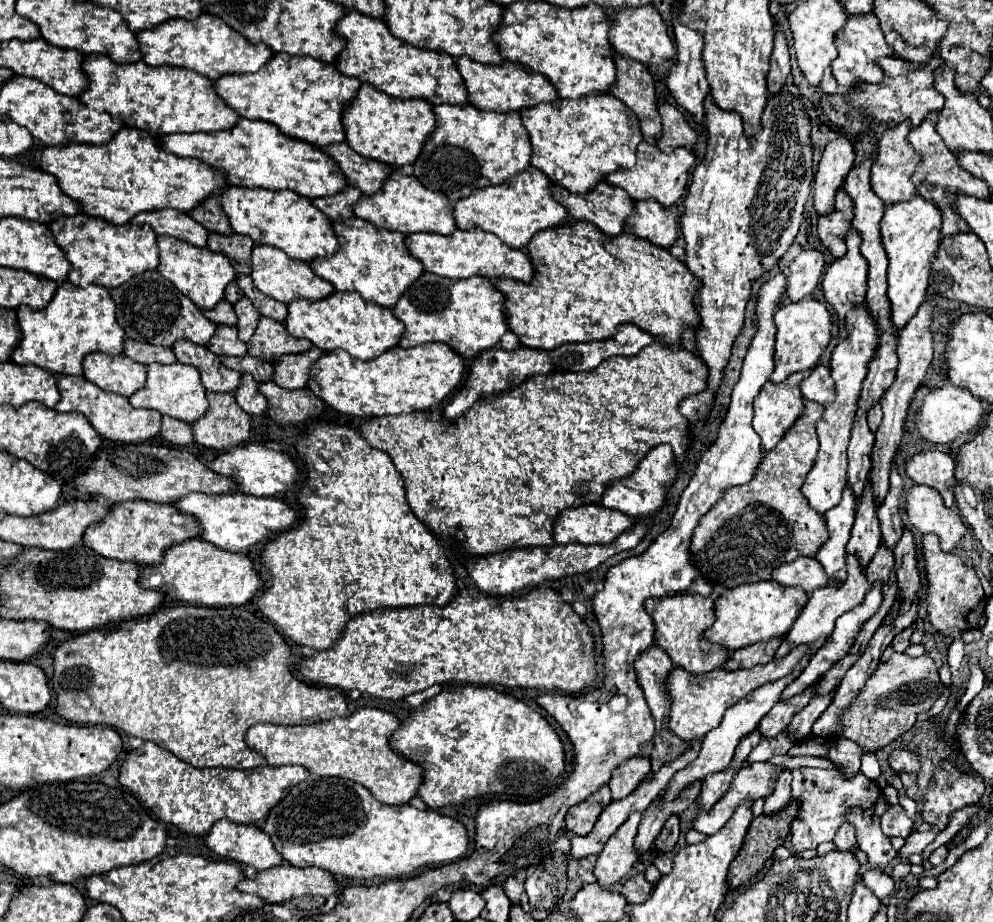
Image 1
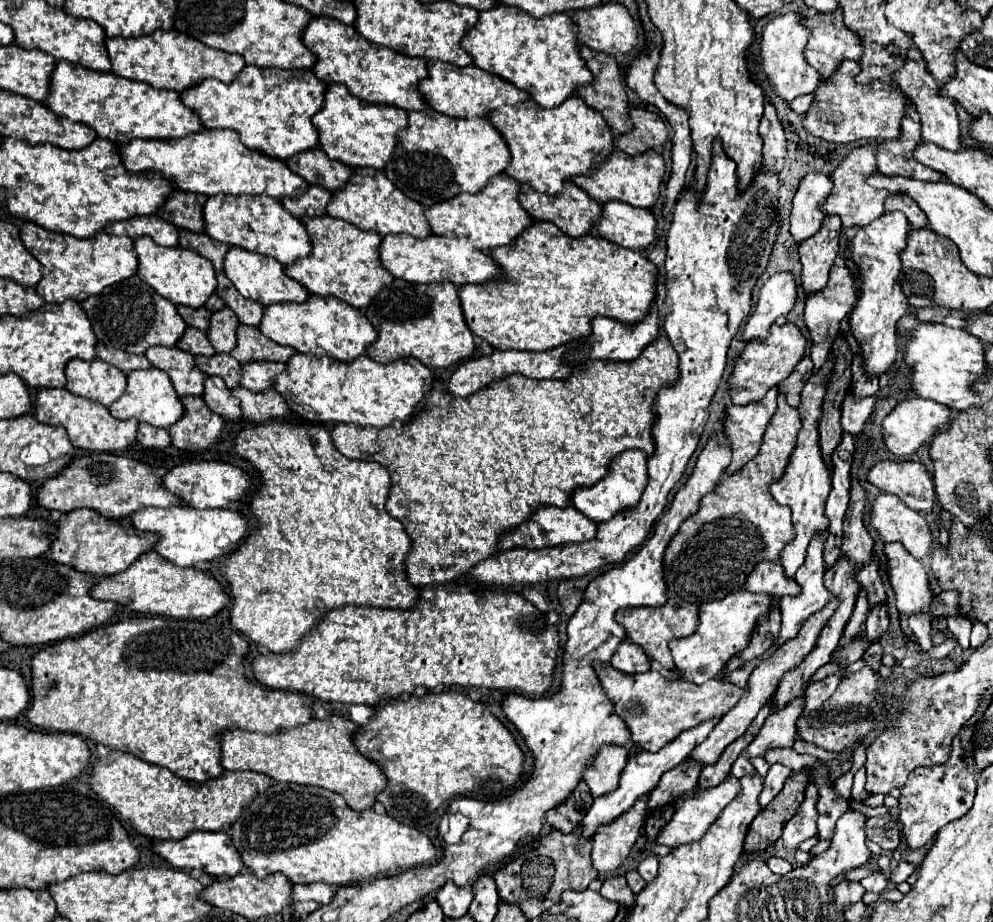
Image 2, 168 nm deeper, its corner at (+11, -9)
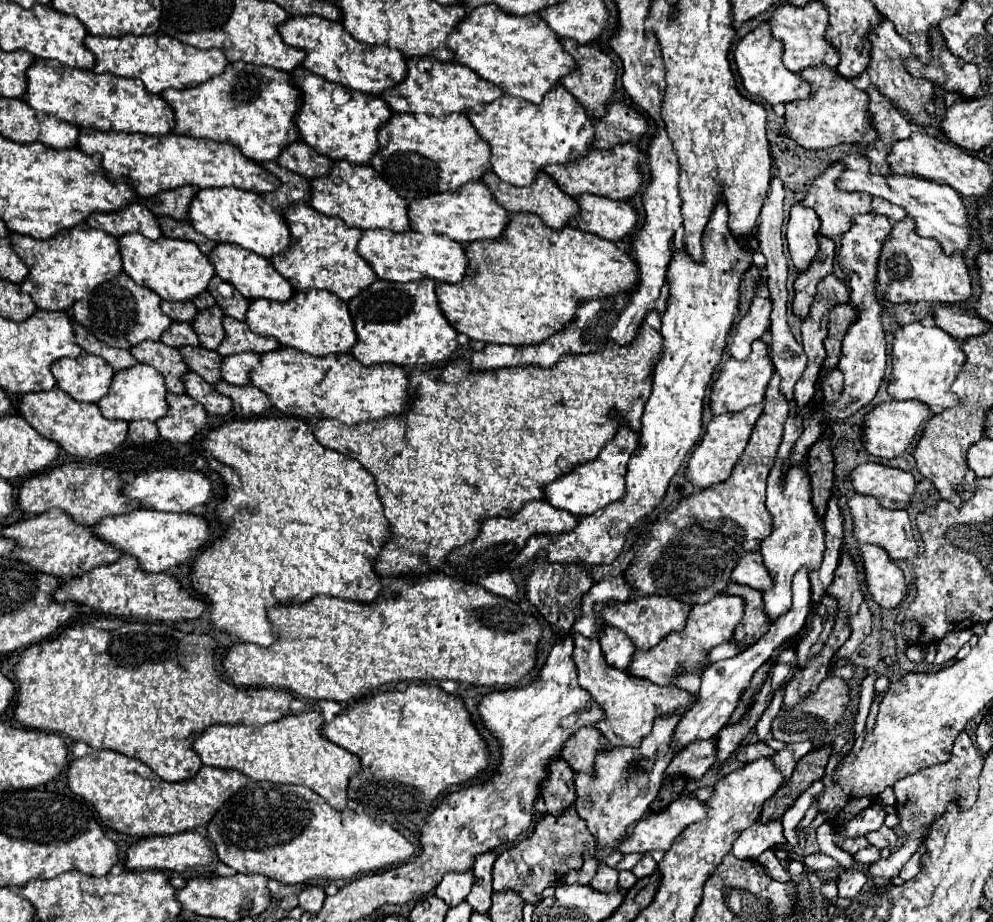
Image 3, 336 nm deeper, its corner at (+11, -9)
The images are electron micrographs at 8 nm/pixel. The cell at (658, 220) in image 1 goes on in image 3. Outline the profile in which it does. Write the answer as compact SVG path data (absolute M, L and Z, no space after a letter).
M580 195L578 203L580 215L576 217L576 227L612 243L630 237L640 223L638 211L626 201Z

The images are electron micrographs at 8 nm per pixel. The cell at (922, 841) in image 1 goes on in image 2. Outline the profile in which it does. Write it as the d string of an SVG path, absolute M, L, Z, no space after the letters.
M954 737L954 749L948 763L932 769L918 767L908 775L906 783L900 787L900 799L898 799L900 823L910 849L924 847L926 843L930 843L930 839L934 839L940 827L968 813L974 801L974 793L976 793L976 777L974 773L968 771L966 753L960 743L960 737Z

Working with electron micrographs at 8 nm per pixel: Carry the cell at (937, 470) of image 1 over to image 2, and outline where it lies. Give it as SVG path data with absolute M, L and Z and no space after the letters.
M880 461L866 473L866 481L884 493L896 495L914 511L930 513L934 507L934 483L922 463Z

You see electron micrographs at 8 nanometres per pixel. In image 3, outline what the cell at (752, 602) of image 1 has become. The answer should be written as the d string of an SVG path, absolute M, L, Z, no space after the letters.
M720 593L704 605L694 605L688 615L686 629L670 633L656 647L648 651L636 651L632 659L634 663L630 665L628 673L634 677L650 679L656 685L672 685L672 677L678 677L680 673L684 673L684 669L696 669L696 665L704 665L708 649L722 645L724 641L732 641L734 629L740 625L742 617L744 617L744 599L738 595Z

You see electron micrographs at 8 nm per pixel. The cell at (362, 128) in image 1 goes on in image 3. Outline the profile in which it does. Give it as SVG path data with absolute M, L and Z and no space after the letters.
M304 67L292 71L292 79L302 89L304 103L300 115L296 115L296 125L302 139L320 155L330 157L332 161L344 159L354 165L368 165L370 159L376 155L376 149L380 147L380 125L384 125L384 121L392 117L392 109L388 107L388 103L380 97L368 97L332 81L324 81L324 77L318 77Z

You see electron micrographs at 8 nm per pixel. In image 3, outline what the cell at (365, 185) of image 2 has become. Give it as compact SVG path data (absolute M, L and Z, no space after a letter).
M336 161L332 173L324 179L312 179L312 201L310 205L330 217L340 217L348 227L368 229L390 229L408 231L408 201L402 199L370 165L352 165L348 161Z

